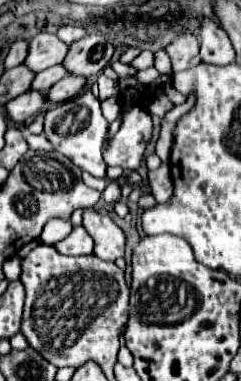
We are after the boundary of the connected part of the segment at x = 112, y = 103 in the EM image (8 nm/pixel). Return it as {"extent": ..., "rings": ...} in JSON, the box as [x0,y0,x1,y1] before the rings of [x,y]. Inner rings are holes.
{"extent":[102,96,121,123],"rings":[[[119,96],[109,98],[102,103],[103,116],[109,123],[113,122],[119,114],[121,104]]]}

